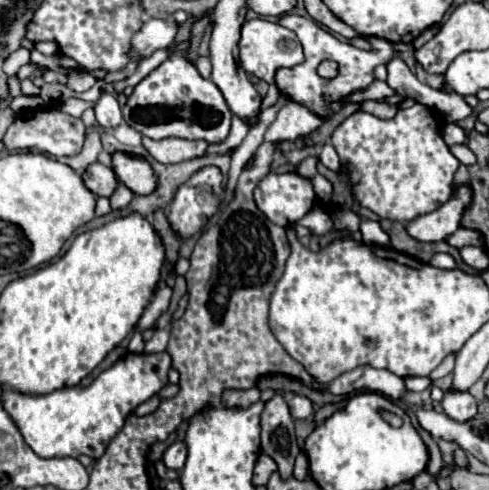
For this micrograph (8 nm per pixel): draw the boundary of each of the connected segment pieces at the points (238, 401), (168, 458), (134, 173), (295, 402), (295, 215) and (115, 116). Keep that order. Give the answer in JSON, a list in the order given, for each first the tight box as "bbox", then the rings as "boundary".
[{"bbox":[223,388,261,408],"boundary":[[[249,388],[249,390],[225,390],[223,392],[223,404],[225,406],[241,406],[247,408],[253,402],[257,402],[261,398],[259,388]]]},{"bbox":[163,442,187,472],"boundary":[[[175,442],[175,444],[171,444],[171,446],[165,450],[163,462],[165,462],[167,468],[179,472],[179,470],[183,468],[183,464],[185,464],[185,456],[187,456],[185,444],[183,444],[183,442]]]},{"bbox":[113,152,157,194],"boundary":[[[117,152],[113,158],[113,170],[117,178],[133,192],[133,194],[151,194],[157,188],[157,176],[149,162],[139,156]]]},{"bbox":[283,392,313,418],"boundary":[[[287,392],[283,396],[285,396],[287,404],[289,404],[289,410],[291,410],[293,418],[307,418],[313,412],[313,404],[311,404],[311,400],[307,396],[293,394],[293,392]]]},{"bbox":[255,172,315,226],"boundary":[[[269,172],[255,188],[257,208],[279,226],[293,226],[315,204],[313,186],[299,174]]]},{"bbox":[95,92,121,130],"boundary":[[[103,92],[95,104],[95,116],[97,116],[97,124],[101,128],[105,128],[105,130],[117,128],[121,124],[121,108],[119,108],[117,98],[109,92]]]}]

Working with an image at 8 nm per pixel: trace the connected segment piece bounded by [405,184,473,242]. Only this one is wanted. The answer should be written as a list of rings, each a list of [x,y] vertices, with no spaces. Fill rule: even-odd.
[[[461,184],[453,190],[453,196],[449,202],[445,202],[435,212],[423,214],[413,218],[409,224],[405,224],[407,234],[419,242],[439,242],[451,236],[463,218],[463,212],[473,202],[473,190],[469,184]]]

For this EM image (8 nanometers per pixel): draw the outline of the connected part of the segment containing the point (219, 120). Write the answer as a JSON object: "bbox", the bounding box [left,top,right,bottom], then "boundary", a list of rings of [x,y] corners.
{"bbox":[123,56,233,144],"boundary":[[[169,56],[135,86],[135,92],[123,106],[123,120],[153,140],[185,138],[221,144],[229,136],[231,118],[233,114],[219,88],[211,80],[201,78],[195,64],[183,56]]]}

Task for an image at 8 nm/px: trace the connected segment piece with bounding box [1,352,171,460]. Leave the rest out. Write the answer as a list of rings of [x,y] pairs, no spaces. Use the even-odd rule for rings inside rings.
[[[167,352],[159,354],[125,354],[111,368],[103,370],[91,386],[61,388],[47,396],[23,396],[9,388],[1,394],[1,406],[19,428],[25,444],[41,458],[91,456],[101,458],[111,438],[121,432],[129,412],[141,402],[157,394],[167,384],[171,358]]]

